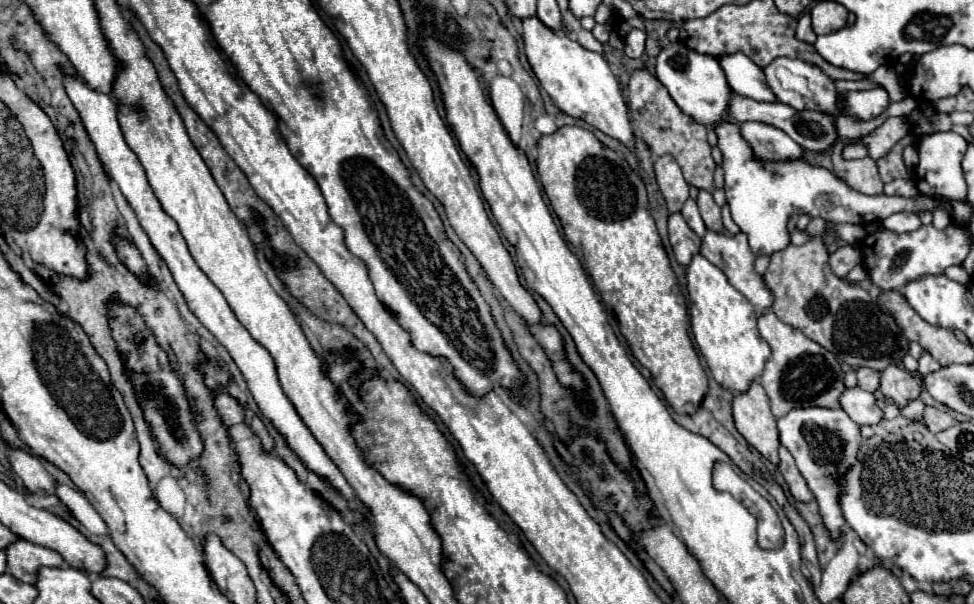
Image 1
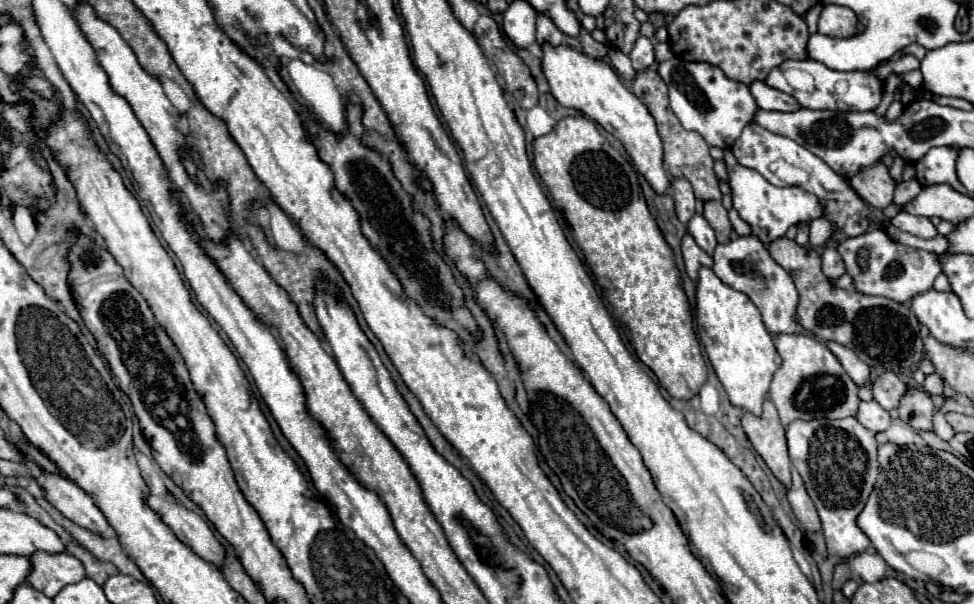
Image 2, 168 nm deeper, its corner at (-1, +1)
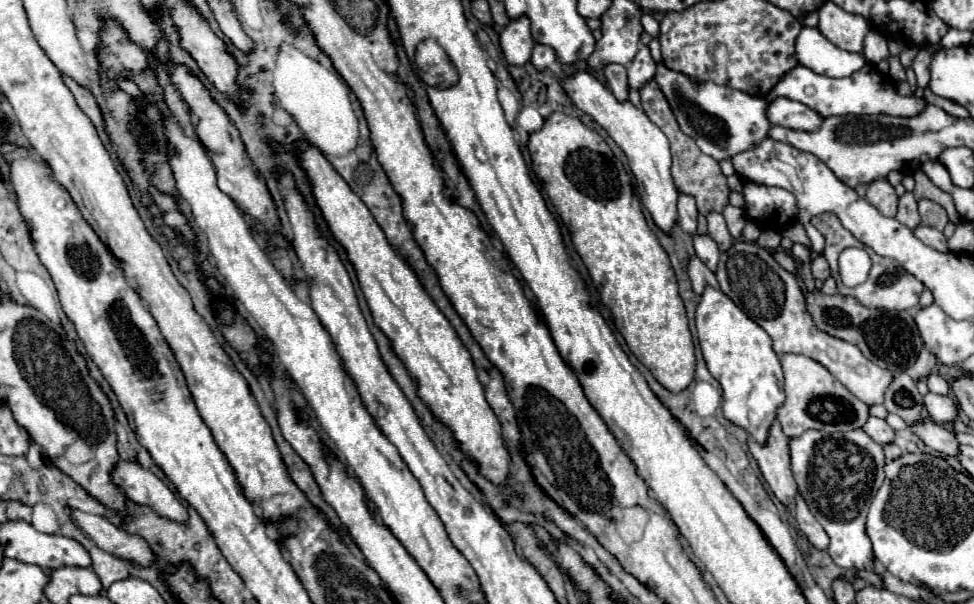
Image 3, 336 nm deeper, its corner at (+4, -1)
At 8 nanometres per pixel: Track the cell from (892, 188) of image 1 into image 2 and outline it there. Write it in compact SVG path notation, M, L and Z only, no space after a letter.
M910 180L910 182L902 182L896 186L896 194L894 194L894 204L896 206L904 206L910 200L914 200L922 190L922 184L918 180Z

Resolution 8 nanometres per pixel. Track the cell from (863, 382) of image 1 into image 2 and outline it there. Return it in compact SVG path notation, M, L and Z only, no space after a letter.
M884 372L882 376L874 378L874 400L884 408L884 410L894 410L900 406L900 400L906 396L908 386L894 374L894 372Z

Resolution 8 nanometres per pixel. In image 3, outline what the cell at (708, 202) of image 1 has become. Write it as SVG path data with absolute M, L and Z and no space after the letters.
M709 212L707 214L707 226L709 226L709 236L717 242L717 246L719 246L719 250L721 252L725 252L733 242L733 238L731 238L731 234L729 234L729 230L727 230L727 224L725 224L725 218L723 218L723 214L719 214L719 212Z

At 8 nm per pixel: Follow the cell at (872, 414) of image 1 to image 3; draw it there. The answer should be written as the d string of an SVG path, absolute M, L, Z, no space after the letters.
M869 416L867 424L863 424L863 430L879 444L887 444L893 440L893 430L887 426L885 420L875 418L875 416Z

